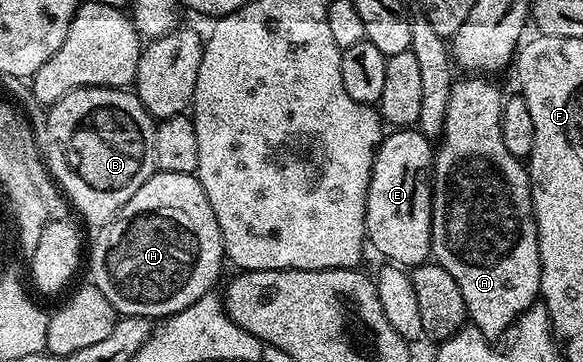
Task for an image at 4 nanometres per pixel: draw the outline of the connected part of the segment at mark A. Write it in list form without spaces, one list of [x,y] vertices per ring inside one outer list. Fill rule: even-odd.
[[[464,77],[468,79],[457,78],[450,89],[450,99],[446,105],[446,119],[444,121],[444,131],[440,134],[438,146],[434,151],[434,162],[432,165],[432,249],[431,258],[454,281],[458,281],[458,289],[462,289],[462,301],[466,301],[468,310],[468,319],[471,326],[480,330],[486,337],[500,335],[509,330],[515,324],[516,320],[523,315],[527,307],[537,302],[540,294],[540,254],[538,253],[538,229],[534,221],[534,209],[532,208],[532,182],[528,176],[528,168],[514,153],[506,149],[502,142],[502,105],[505,96],[500,95],[500,91],[491,83],[488,77]]]

